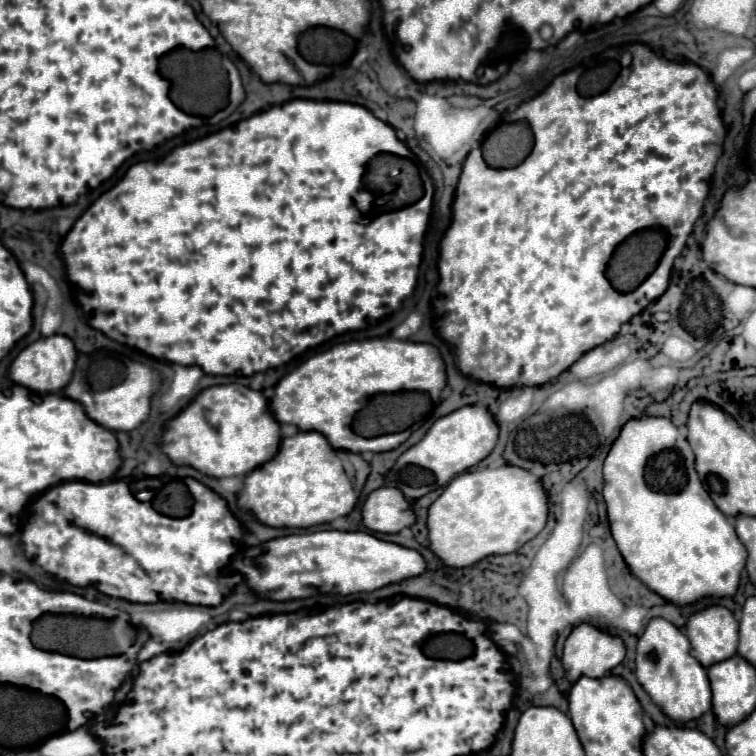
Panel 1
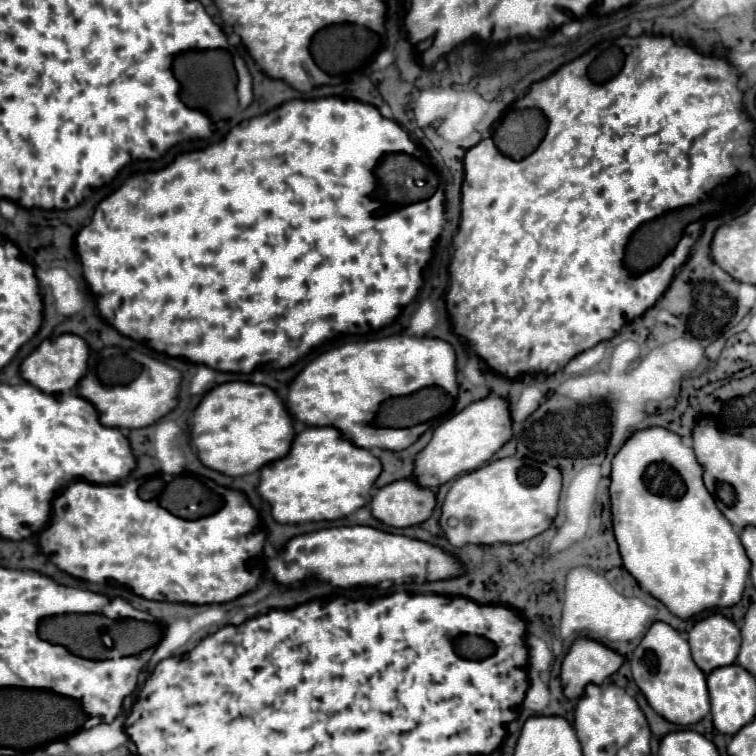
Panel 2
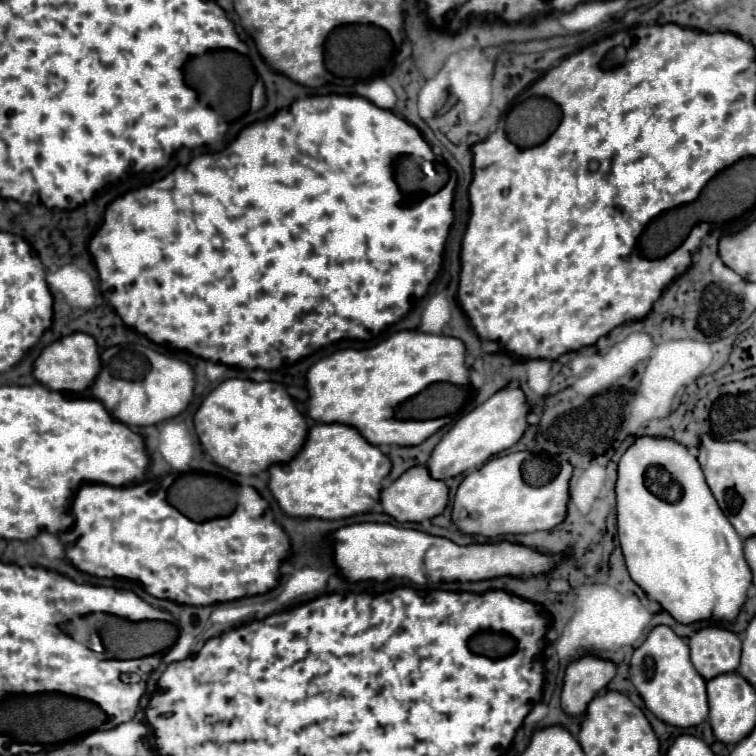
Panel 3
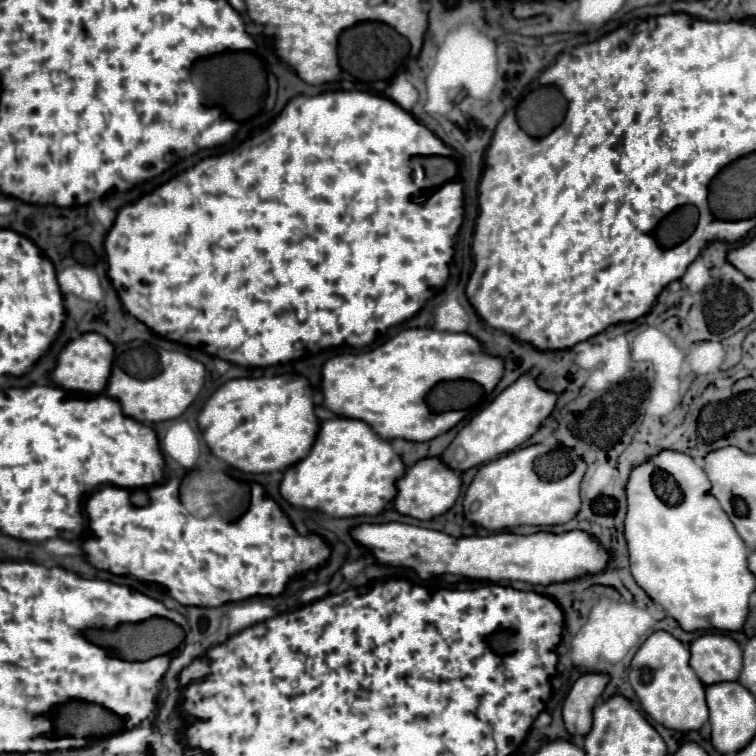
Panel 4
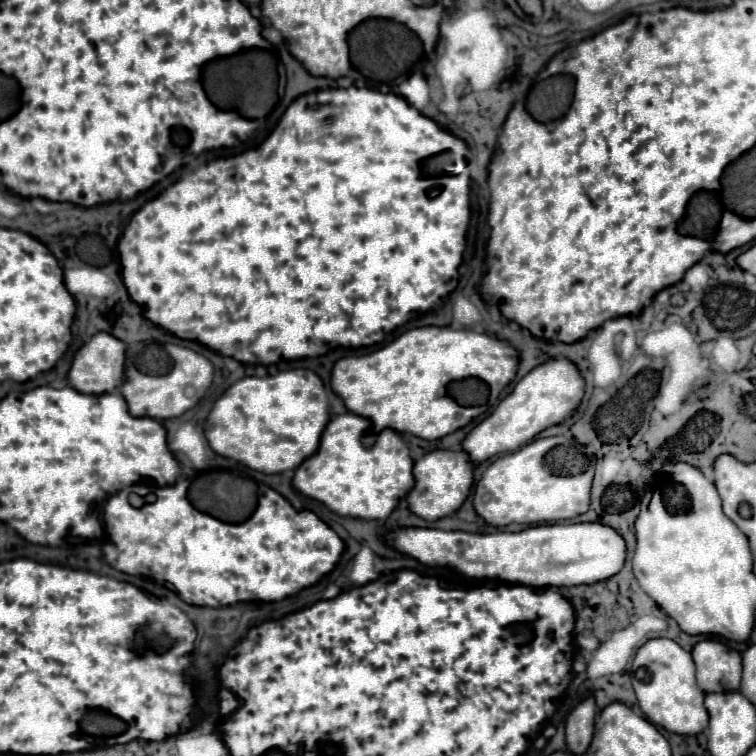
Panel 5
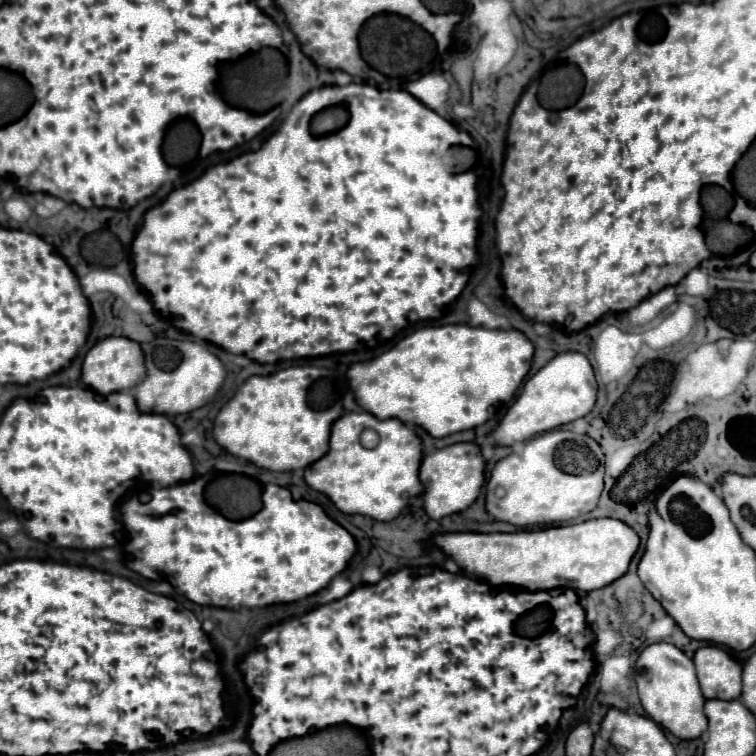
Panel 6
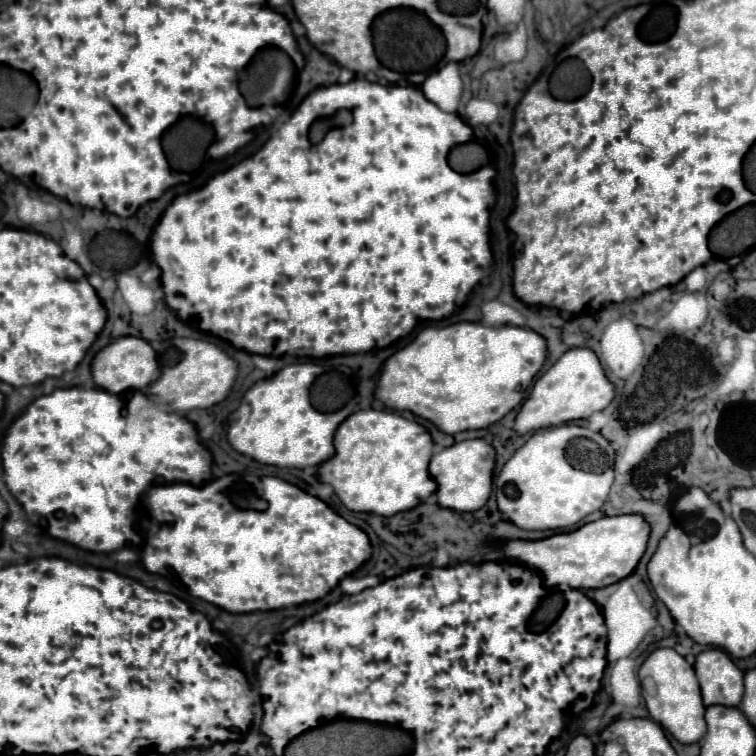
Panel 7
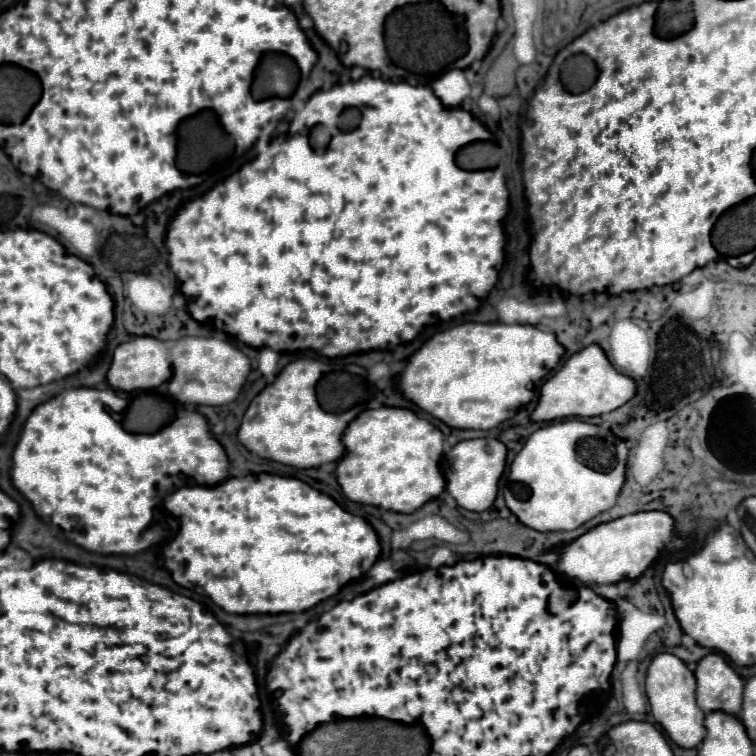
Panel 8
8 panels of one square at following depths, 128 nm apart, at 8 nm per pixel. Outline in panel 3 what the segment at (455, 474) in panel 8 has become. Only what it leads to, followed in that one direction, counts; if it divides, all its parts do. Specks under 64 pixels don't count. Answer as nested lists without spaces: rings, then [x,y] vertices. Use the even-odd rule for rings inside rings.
[[[414,466],[382,490],[380,502],[384,512],[398,522],[422,522],[444,512],[444,508],[448,506],[448,486],[442,480],[434,480],[426,466]]]

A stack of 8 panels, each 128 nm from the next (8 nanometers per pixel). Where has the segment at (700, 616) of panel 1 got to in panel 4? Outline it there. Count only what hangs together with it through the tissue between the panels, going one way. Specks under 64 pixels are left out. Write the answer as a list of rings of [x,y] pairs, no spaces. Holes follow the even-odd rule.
[[[704,634],[698,640],[684,646],[690,650],[690,666],[694,668],[694,674],[698,674],[704,686],[738,680],[742,670],[742,648],[732,638],[722,634]]]

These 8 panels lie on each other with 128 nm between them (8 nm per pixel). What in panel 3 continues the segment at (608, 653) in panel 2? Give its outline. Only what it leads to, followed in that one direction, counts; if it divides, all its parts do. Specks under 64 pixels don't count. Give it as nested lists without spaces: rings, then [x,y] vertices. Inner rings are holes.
[[[584,656],[572,662],[564,676],[562,710],[568,716],[584,716],[590,700],[608,686],[614,674],[616,666],[602,658]]]

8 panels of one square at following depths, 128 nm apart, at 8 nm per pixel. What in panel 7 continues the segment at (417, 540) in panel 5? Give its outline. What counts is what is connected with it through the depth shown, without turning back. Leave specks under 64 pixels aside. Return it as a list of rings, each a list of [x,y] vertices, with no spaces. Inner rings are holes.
[[[622,514],[600,518],[584,524],[570,534],[554,534],[544,540],[510,540],[504,544],[504,554],[524,562],[526,566],[544,574],[546,586],[576,586],[576,588],[604,588],[630,576],[646,552],[650,538],[650,524],[640,514]]]

